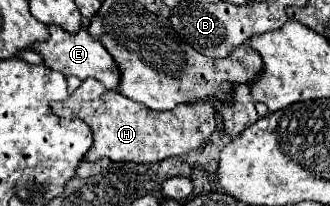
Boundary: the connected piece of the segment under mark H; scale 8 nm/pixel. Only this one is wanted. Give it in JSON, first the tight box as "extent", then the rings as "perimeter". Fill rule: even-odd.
{"extent":[64,78,216,164],"perimeter":[[[86,78],[64,104],[74,118],[84,120],[94,132],[94,146],[86,154],[88,162],[96,162],[106,156],[112,162],[152,164],[200,148],[216,130],[216,110],[210,102],[180,104],[174,110],[158,112],[132,102],[118,90],[104,88],[104,84],[94,78]]]}

